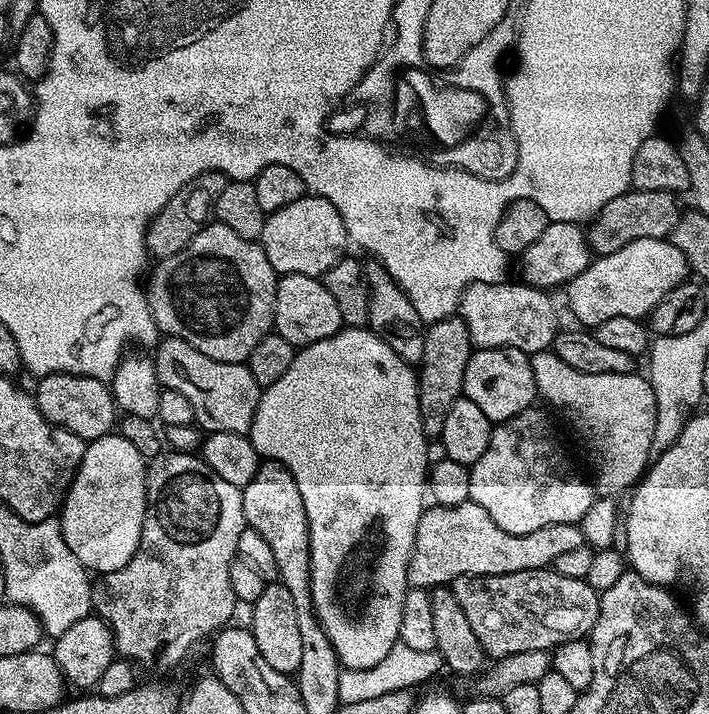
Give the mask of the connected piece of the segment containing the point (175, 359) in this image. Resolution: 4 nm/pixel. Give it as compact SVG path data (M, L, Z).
M169 336L161 341L156 354L154 353L157 378L164 388L178 390L178 394L190 398L196 424L205 433L229 432L248 436L262 389L258 382L254 382L254 374L250 374L247 363L227 364L214 358L206 358L206 354L194 350L194 346L190 346L190 342L182 338Z

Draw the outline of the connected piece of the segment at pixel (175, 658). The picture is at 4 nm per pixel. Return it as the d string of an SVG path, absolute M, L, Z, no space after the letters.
M175 450L161 451L159 456L153 456L147 461L146 471L148 481L146 490L148 491L148 505L144 511L144 525L142 526L142 538L140 548L130 558L130 562L122 570L103 573L92 585L92 607L95 615L101 620L105 620L109 628L112 629L112 638L116 641L116 651L125 661L153 664L160 672L168 672L171 668L176 668L188 656L188 651L199 642L203 636L211 637L229 623L232 611L238 608L238 601L234 590L230 586L230 566L232 561L237 559L238 537L246 527L244 523L244 511L242 510L242 489L226 482L226 478L214 474L210 466L199 455L191 452L178 452Z

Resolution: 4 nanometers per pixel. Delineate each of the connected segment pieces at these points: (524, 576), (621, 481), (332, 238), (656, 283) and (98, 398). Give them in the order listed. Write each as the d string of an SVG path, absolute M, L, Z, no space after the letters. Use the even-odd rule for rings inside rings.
M551 567L538 570L518 570L514 574L497 576L463 576L450 585L453 596L458 600L470 629L492 658L525 653L526 650L555 650L567 640L584 640L598 622L600 593L595 592L585 580L566 578Z
M551 350L531 353L530 359L539 399L564 408L584 435L584 444L596 471L595 487L604 494L627 493L635 488L650 463L656 421L656 399L647 379L632 372L586 374L574 370L574 366L566 366Z
M306 194L298 202L290 202L290 206L265 215L258 243L280 276L302 274L320 278L330 266L345 259L344 247L349 247L350 241L342 214L338 214L336 207L325 196Z
M638 238L634 242L622 246L622 250L614 250L614 254L596 256L589 263L588 268L582 270L582 274L578 274L573 280L568 281L566 285L568 308L572 311L573 318L580 323L577 325L580 326L595 326L606 322L606 318L640 320L647 317L652 308L658 306L658 302L662 302L662 298L666 298L666 294L670 294L670 290L685 283L687 276L684 275L689 275L689 272L687 258L682 254L682 250L678 250L678 246L672 244L671 239Z
M55 372L35 381L34 395L38 410L51 424L78 434L85 442L109 435L118 424L118 407L111 387L103 380L89 376L75 376L69 372Z

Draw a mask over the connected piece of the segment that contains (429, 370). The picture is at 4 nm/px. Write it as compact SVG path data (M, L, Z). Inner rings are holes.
M459 315L448 316L444 320L427 325L424 334L424 353L418 365L420 417L425 436L438 438L442 434L446 414L450 414L450 406L454 406L454 402L464 391L466 366L473 351L470 330L466 330L466 322L460 319Z

